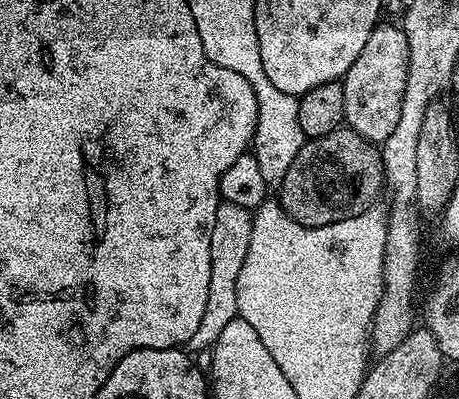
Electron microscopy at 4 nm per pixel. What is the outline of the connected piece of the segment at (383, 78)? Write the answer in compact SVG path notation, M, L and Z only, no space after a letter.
M379 24L374 27L372 36L364 43L364 49L352 68L348 68L345 78L341 79L344 88L344 122L349 129L355 130L364 140L381 144L388 140L388 136L395 130L396 124L400 121L400 110L404 99L405 84L408 81L409 48L408 38L402 30L401 25L385 26Z

